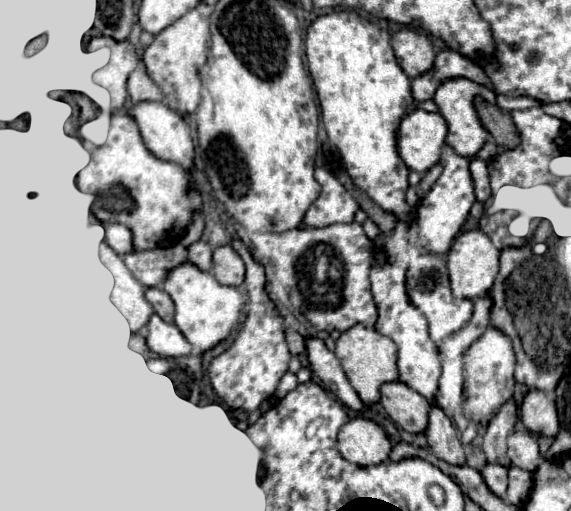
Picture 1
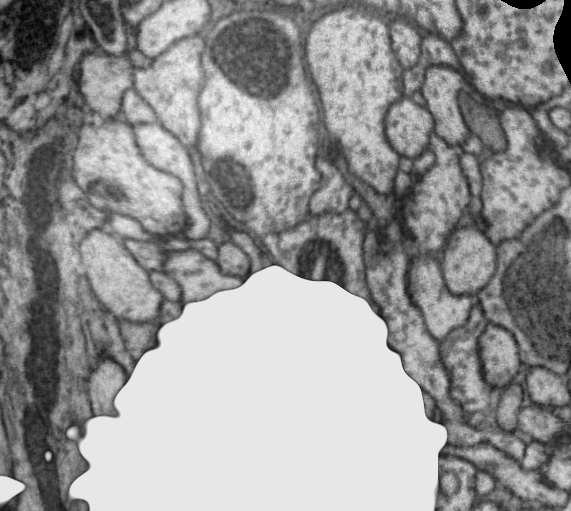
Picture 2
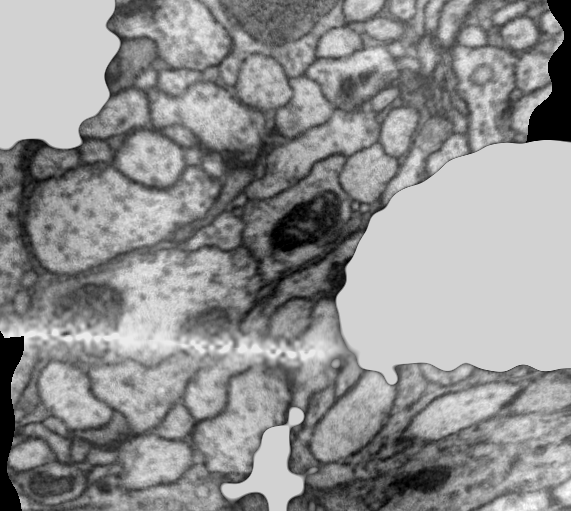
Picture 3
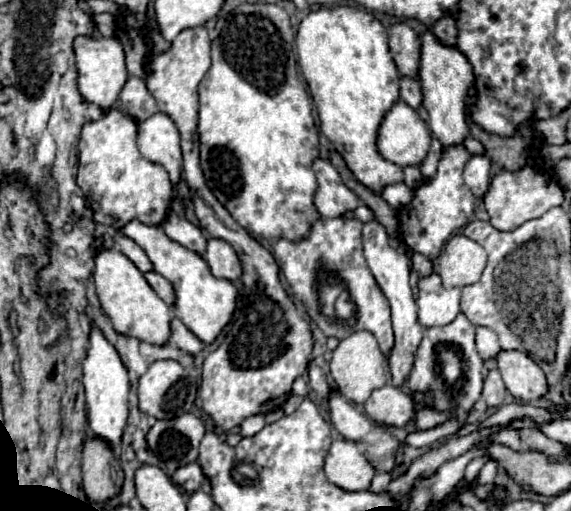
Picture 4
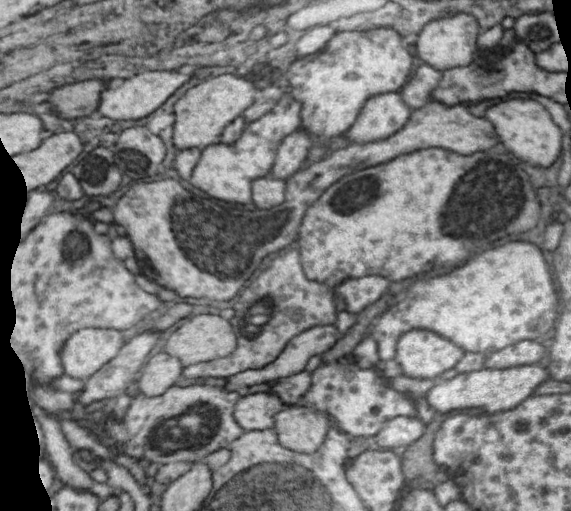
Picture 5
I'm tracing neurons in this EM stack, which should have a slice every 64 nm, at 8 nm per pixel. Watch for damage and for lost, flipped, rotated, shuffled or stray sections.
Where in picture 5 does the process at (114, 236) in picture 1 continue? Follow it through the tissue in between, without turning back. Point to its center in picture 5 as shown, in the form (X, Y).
(223, 173)

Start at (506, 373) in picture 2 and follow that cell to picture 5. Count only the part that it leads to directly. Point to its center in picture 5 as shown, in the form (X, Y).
(215, 461)

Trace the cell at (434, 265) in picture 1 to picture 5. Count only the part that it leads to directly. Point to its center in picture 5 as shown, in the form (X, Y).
(254, 412)

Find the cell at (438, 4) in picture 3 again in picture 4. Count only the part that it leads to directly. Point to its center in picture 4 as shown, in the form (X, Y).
(511, 438)

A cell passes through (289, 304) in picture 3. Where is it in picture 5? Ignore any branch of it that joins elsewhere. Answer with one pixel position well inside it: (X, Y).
(267, 192)

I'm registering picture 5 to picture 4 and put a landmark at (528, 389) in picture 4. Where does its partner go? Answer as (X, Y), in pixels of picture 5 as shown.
(170, 507)

